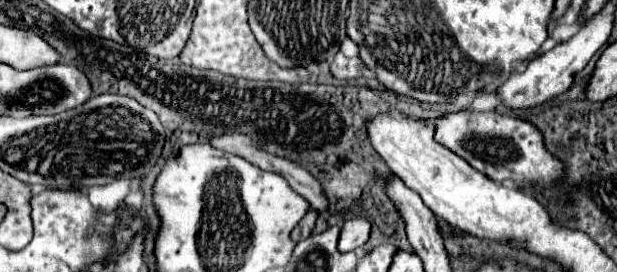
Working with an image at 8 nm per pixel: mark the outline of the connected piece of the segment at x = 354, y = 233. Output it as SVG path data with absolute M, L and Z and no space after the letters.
M363 217L359 219L347 219L341 227L341 237L339 237L339 249L343 253L357 249L359 245L363 245L369 239L371 233L371 223Z

